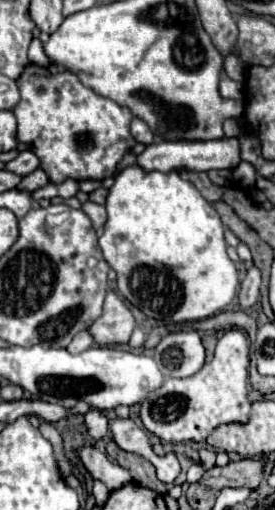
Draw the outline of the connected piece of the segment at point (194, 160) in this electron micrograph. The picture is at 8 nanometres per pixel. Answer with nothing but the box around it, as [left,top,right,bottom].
[137,137,241,173]

